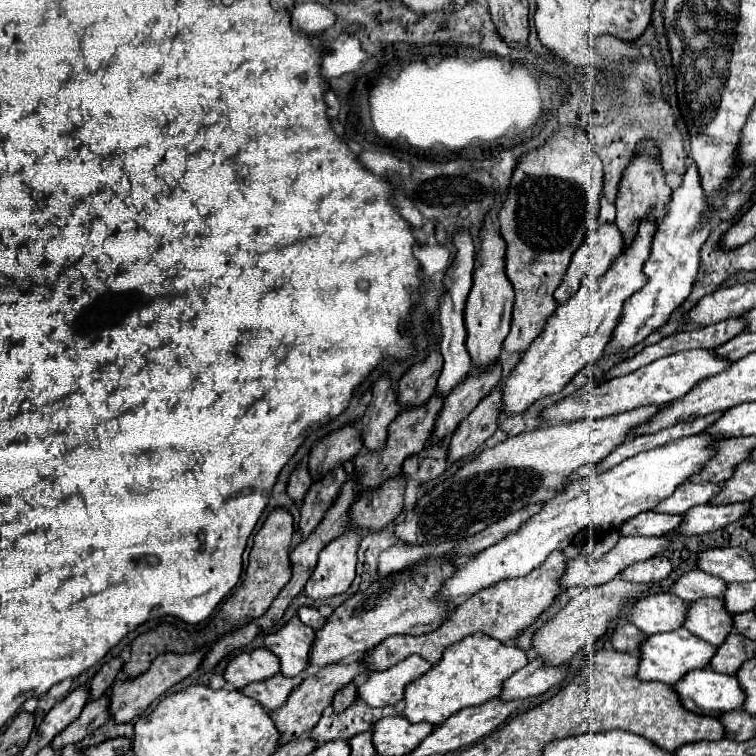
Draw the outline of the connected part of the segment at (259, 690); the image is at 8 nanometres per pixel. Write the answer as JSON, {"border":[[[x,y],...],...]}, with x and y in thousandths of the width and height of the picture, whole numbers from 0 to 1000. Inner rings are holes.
{"border":[[[360,893],[341,903],[328,903],[323,911],[317,911],[323,919],[336,922],[352,940],[362,940],[370,935],[384,914],[399,903],[399,896],[376,896],[376,893]]]}

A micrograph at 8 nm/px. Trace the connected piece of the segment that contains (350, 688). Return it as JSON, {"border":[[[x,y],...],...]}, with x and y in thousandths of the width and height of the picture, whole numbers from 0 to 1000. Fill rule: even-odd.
{"border":[[[460,903],[452,911],[444,914],[442,925],[439,925],[439,938],[442,940],[455,940],[458,935],[463,935],[471,927],[471,906]]]}

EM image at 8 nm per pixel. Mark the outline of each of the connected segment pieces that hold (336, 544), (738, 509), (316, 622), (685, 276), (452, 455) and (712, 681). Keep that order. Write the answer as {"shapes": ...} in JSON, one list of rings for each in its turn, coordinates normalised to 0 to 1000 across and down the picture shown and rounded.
{"shapes":[[[[458,700],[452,708],[439,713],[421,734],[421,747],[402,776],[402,787],[413,792],[434,792],[455,784],[468,769],[471,729],[479,716],[479,705]]],[[[963,665],[963,668],[921,668],[902,681],[902,692],[892,700],[899,708],[931,708],[955,700],[987,681],[992,665]]],[[[394,803],[394,819],[402,824],[402,827],[407,827],[407,829],[413,829],[413,832],[421,832],[423,827],[429,827],[429,821],[431,821],[431,816],[426,816],[423,811],[421,811],[421,806],[415,806],[415,803]]],[[[913,216],[905,229],[905,239],[897,250],[889,253],[889,263],[881,271],[881,284],[870,295],[870,306],[862,319],[862,335],[852,351],[857,374],[847,385],[841,385],[836,396],[831,396],[831,403],[825,403],[825,417],[820,419],[815,440],[810,443],[810,454],[804,456],[807,467],[825,464],[839,454],[854,448],[854,443],[878,430],[884,417],[913,390],[926,348],[923,335],[939,308],[939,295],[931,295],[931,282],[937,279],[937,274],[939,266],[934,263],[934,255],[929,250],[923,221],[921,216]]],[[[664,509],[653,512],[651,520],[646,520],[646,525],[640,525],[630,536],[630,541],[603,565],[593,589],[595,612],[627,599],[646,578],[653,575],[661,557],[659,554],[664,538],[661,528],[664,528]]],[[[918,885],[897,898],[892,914],[905,938],[926,946],[950,946],[976,938],[984,917],[971,893],[955,893],[939,885]]]]}

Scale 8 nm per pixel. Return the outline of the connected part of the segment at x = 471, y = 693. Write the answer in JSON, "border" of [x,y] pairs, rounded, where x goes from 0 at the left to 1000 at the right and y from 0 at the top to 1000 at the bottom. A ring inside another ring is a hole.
{"border":[[[627,837],[627,840],[619,840],[614,843],[611,848],[595,853],[587,864],[585,864],[585,872],[571,880],[571,885],[566,885],[558,896],[553,896],[550,901],[540,903],[537,911],[534,911],[534,948],[545,956],[556,956],[556,954],[563,954],[563,956],[571,956],[571,959],[582,959],[587,956],[595,946],[616,938],[616,935],[627,935],[627,933],[638,933],[653,922],[659,922],[661,917],[661,906],[667,898],[672,898],[680,888],[685,888],[688,882],[693,882],[698,877],[696,872],[696,864],[680,853],[669,853],[669,851],[661,851],[659,845],[651,845],[646,840],[635,840],[635,837]]]}

